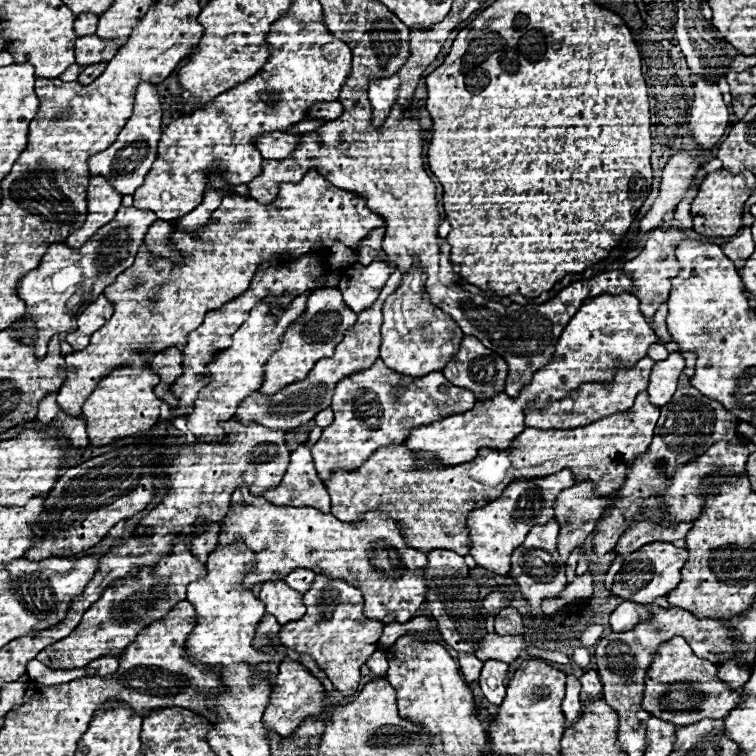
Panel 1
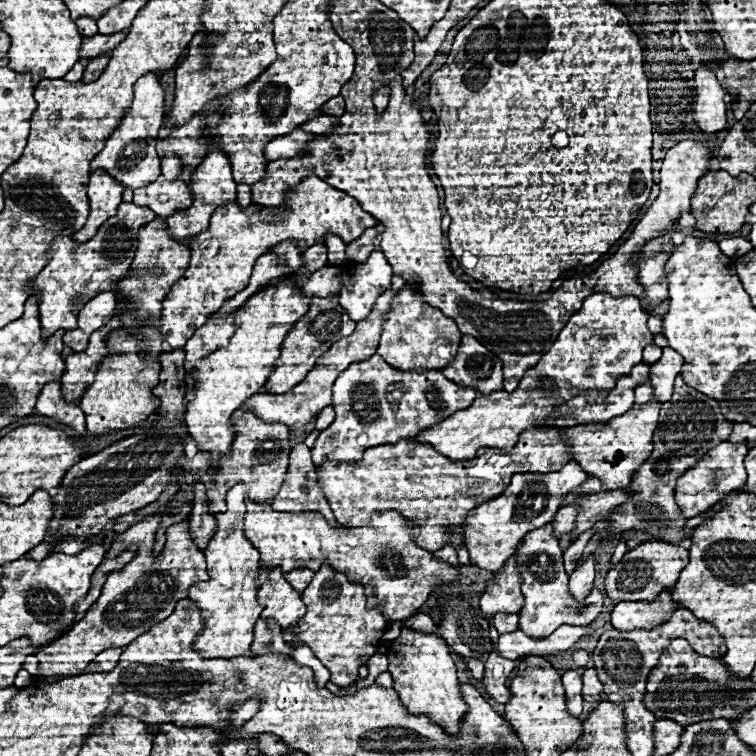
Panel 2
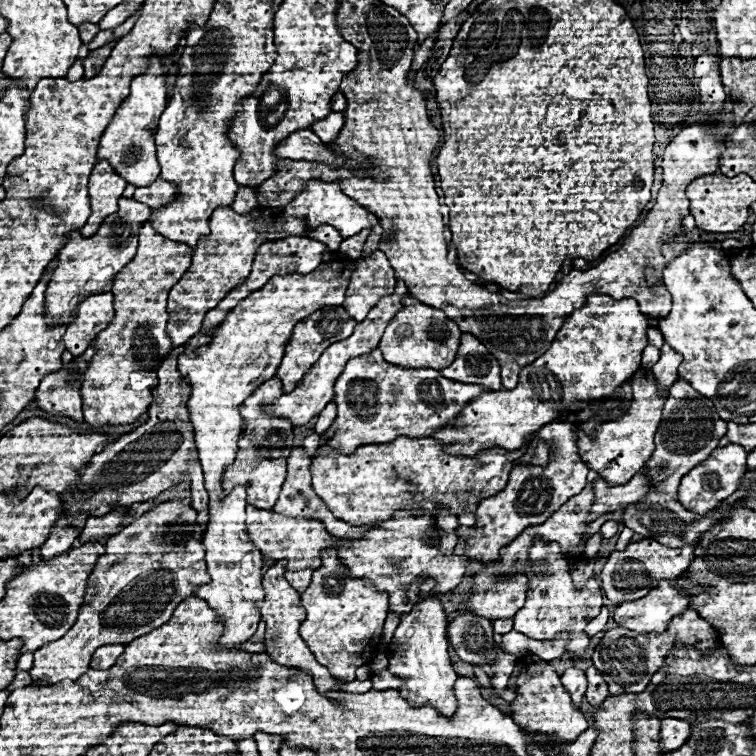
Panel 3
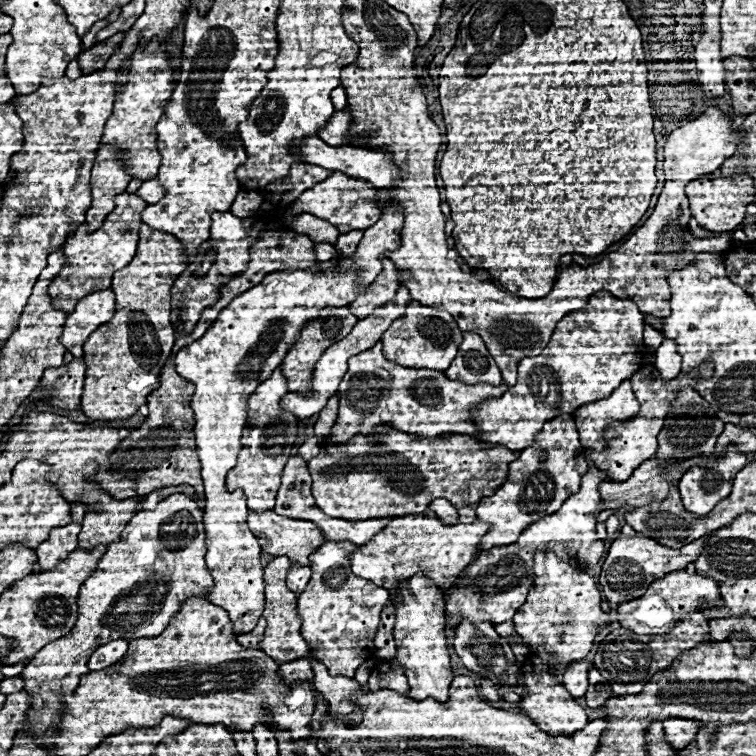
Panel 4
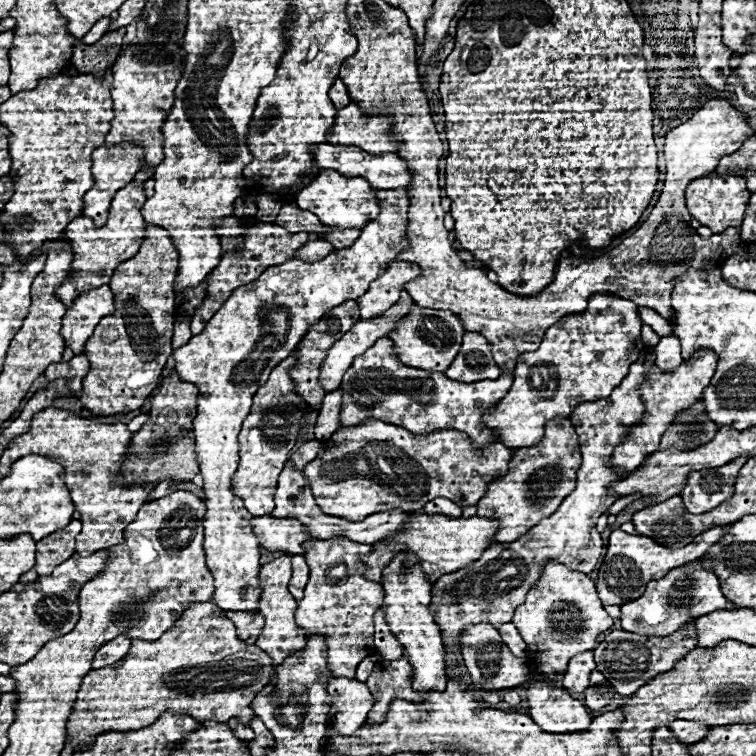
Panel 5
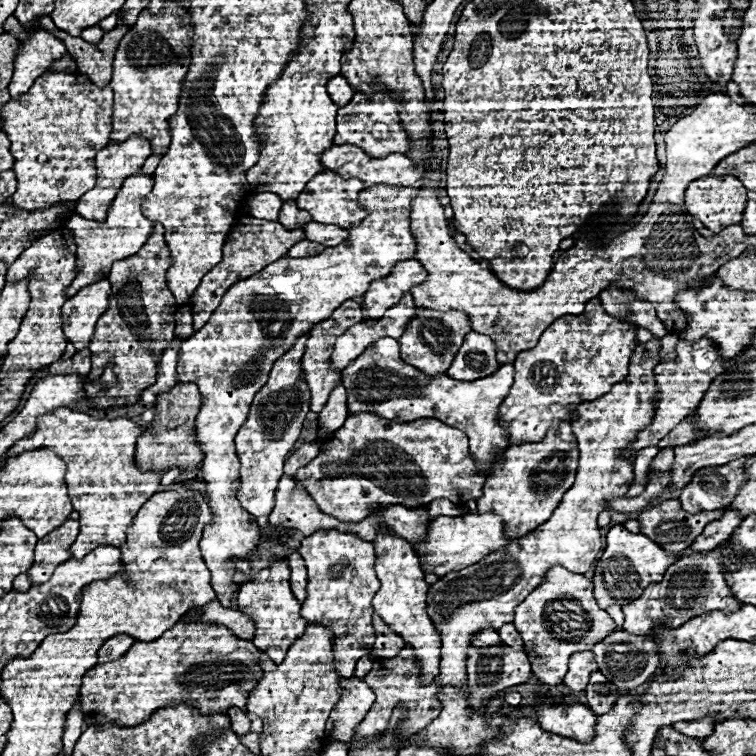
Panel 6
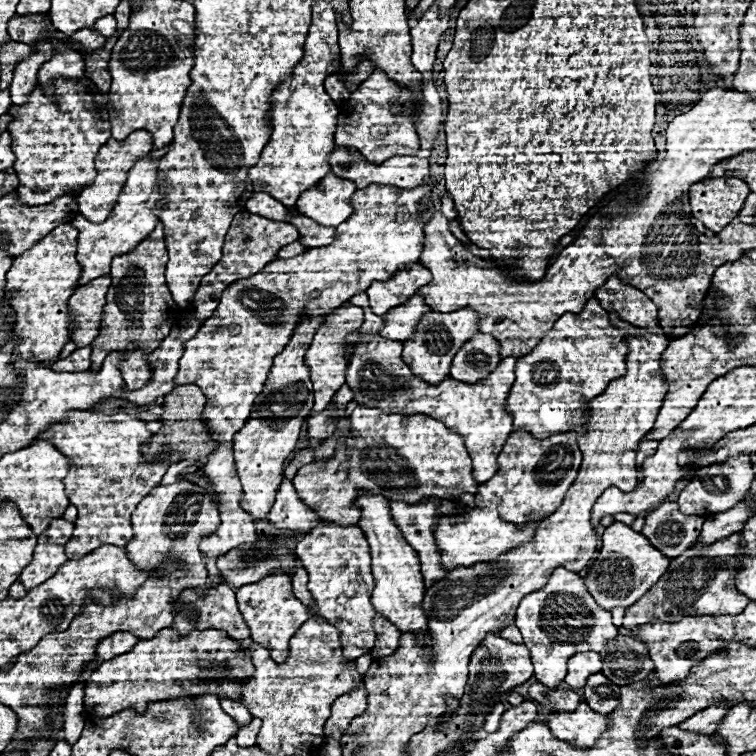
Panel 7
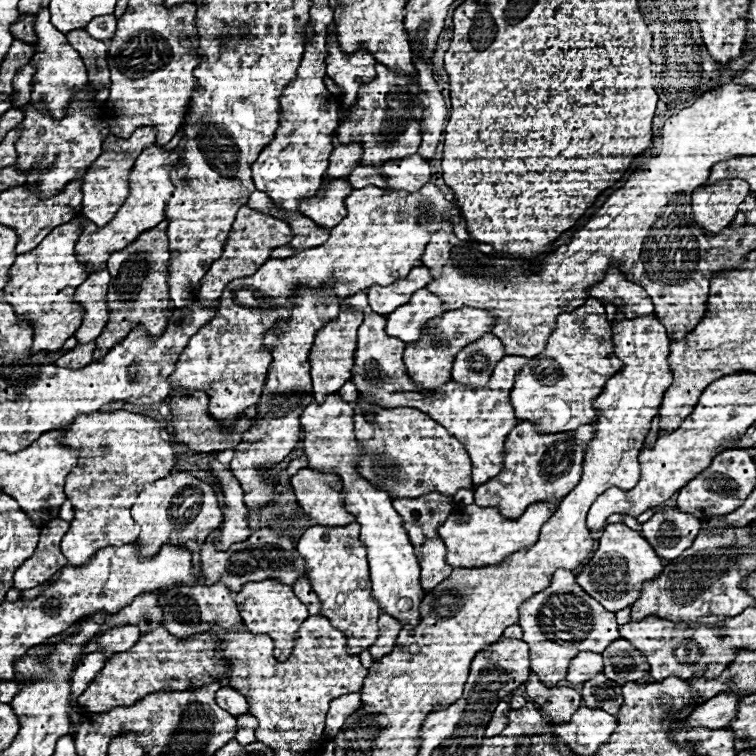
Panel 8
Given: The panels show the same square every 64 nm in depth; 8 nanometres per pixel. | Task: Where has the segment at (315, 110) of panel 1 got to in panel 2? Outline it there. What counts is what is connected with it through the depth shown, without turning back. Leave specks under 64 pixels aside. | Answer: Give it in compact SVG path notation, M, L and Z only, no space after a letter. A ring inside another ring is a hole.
M342 96L330 98L330 100L328 100L328 106L324 106L324 114L342 116L342 114L344 114L344 98L342 98Z

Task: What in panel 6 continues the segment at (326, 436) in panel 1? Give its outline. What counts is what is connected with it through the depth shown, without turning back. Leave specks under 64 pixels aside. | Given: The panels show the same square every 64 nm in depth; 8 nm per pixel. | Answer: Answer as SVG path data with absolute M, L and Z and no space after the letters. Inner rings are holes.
M382 338L370 344L342 370L342 384L348 390L348 412L354 414L358 410L368 410L384 418L400 418L402 422L412 422L412 418L436 418L446 426L462 430L470 440L470 454L476 468L480 472L490 470L496 454L508 446L508 428L500 424L498 408L514 382L514 364L502 364L494 374L476 382L458 382L446 374L430 380L412 366L406 366L406 370L402 368L404 362L396 340Z

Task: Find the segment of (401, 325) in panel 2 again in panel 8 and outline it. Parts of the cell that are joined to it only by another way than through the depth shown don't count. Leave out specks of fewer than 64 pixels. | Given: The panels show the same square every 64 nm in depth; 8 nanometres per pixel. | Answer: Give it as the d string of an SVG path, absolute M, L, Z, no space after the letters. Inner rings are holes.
M472 306L444 312L440 318L434 318L432 322L428 322L424 330L424 338L420 338L420 342L406 344L406 350L404 350L404 364L410 380L426 390L434 390L442 386L452 378L450 374L452 374L454 356L470 342L476 342L478 338L488 334L494 324L496 324L496 318L492 316L490 310L472 308Z

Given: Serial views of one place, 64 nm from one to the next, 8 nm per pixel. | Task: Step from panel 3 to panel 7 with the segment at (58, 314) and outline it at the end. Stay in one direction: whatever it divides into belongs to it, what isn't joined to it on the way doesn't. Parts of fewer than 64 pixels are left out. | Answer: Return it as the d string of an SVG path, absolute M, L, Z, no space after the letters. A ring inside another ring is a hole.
M146 154L128 172L128 180L126 180L126 186L122 190L122 196L120 196L116 208L112 210L112 214L108 216L108 220L104 224L96 226L80 214L78 214L76 220L72 220L72 224L80 230L80 234L78 234L78 252L76 252L76 260L80 262L80 266L84 270L84 274L80 278L80 284L86 284L86 282L94 280L96 276L108 274L110 260L116 254L126 254L128 250L136 248L140 238L144 238L144 234L150 234L156 228L160 218L152 212L152 208L146 208L146 202L150 200L150 196L156 190L168 190L168 188L158 186L158 160L152 160L152 156Z

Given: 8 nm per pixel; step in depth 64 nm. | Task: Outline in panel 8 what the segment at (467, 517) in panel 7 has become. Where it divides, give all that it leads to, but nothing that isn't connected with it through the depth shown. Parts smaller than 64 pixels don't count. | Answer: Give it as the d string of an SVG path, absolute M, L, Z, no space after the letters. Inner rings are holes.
M534 502L516 520L504 518L496 506L488 506L488 508L480 508L476 504L464 506L462 510L458 510L456 518L448 518L438 528L438 536L444 540L444 544L448 548L446 562L452 568L496 566L510 554L532 548L534 542L538 540L542 524L556 512L556 506L558 506L558 502Z

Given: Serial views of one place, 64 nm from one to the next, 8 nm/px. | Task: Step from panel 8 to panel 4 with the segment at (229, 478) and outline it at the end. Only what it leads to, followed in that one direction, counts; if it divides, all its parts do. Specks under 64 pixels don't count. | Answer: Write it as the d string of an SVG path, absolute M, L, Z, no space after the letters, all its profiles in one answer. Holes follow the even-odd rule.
M400 204L386 206L380 220L364 230L364 238L354 254L340 256L338 260L332 258L328 262L316 262L306 270L280 270L266 274L258 286L242 292L224 310L220 310L216 322L202 338L194 340L174 356L178 374L196 386L192 410L196 420L196 452L202 464L206 492L206 566L214 578L214 588L208 592L208 600L230 614L234 634L248 632L256 626L262 616L264 602L260 564L262 548L246 524L248 508L244 492L226 490L226 476L236 466L236 458L242 448L240 436L246 426L248 396L260 382L270 378L274 368L284 362L284 356L294 346L308 320L318 318L322 308L346 306L352 298L364 294L364 288L370 286L370 282L374 282L374 278L382 272L382 258L386 252L394 252L402 246L402 226L404 208Z

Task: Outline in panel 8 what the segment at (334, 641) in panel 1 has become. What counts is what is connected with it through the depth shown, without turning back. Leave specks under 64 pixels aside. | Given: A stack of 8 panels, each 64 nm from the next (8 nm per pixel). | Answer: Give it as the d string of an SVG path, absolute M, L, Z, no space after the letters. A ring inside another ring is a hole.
M352 522L336 530L326 526L310 526L298 540L298 550L306 560L312 590L322 602L322 616L326 616L334 628L344 632L350 654L360 654L378 636L380 614L380 606L370 588L366 548L360 542L360 524Z

